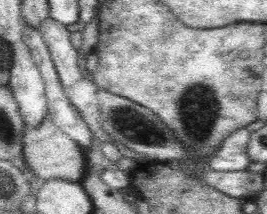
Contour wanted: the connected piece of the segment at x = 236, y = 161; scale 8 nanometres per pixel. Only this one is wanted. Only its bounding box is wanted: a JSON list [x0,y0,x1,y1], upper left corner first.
[207,127,251,171]

